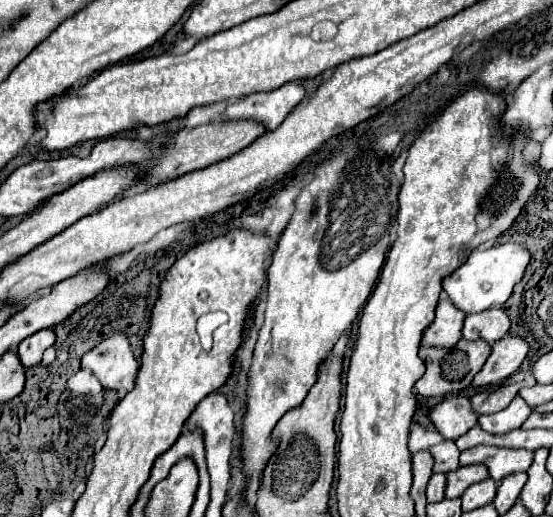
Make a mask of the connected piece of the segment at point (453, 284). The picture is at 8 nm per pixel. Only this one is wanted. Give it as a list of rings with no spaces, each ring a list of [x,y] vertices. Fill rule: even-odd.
[[[520,243],[494,245],[486,251],[476,249],[470,253],[468,261],[462,267],[458,267],[450,277],[444,279],[442,287],[450,295],[452,303],[464,313],[480,313],[492,307],[500,309],[510,299],[512,289],[522,279],[528,263],[530,263],[530,253]]]

